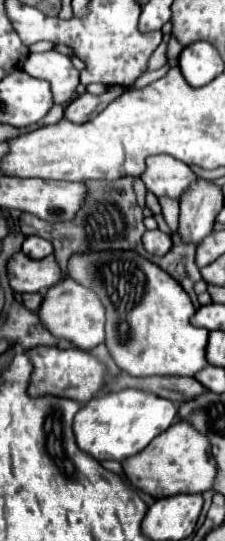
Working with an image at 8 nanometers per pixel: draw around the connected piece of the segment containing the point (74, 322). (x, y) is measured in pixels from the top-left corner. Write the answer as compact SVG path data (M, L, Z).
M67 277L61 283L53 285L45 293L45 303L41 305L37 315L39 315L41 323L57 339L67 339L79 349L91 351L93 347L97 347L97 345L101 345L105 341L105 307L101 303L99 295L93 289L83 287L81 283L73 281L71 277Z

